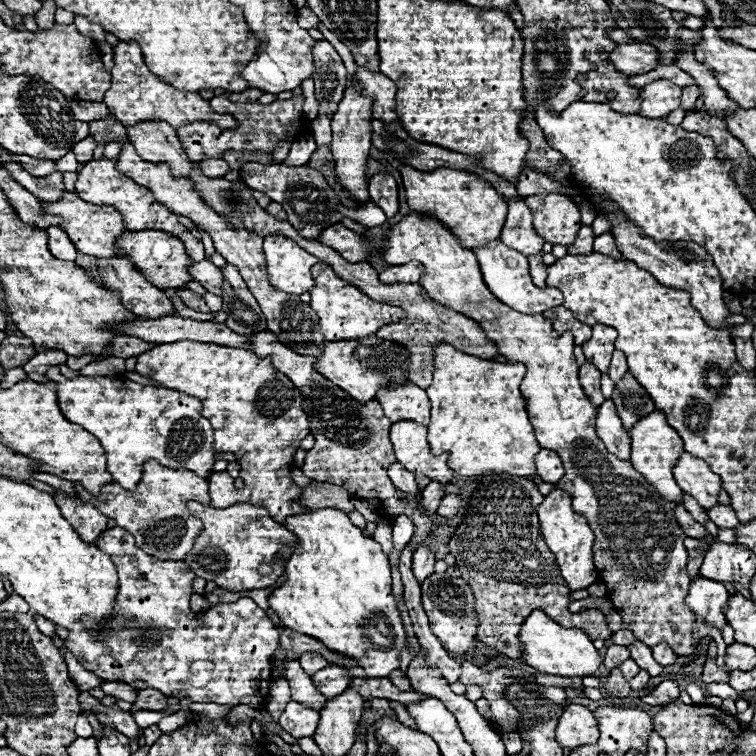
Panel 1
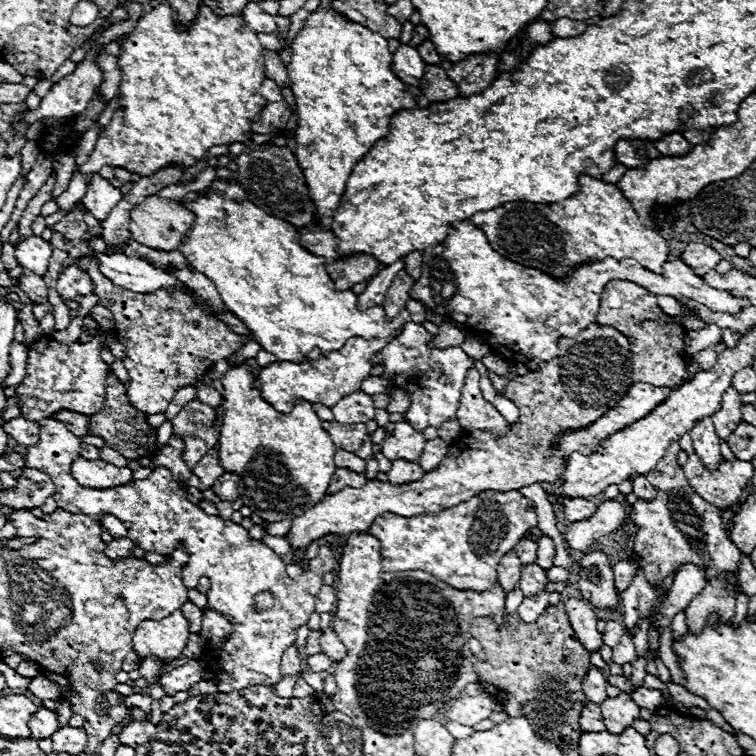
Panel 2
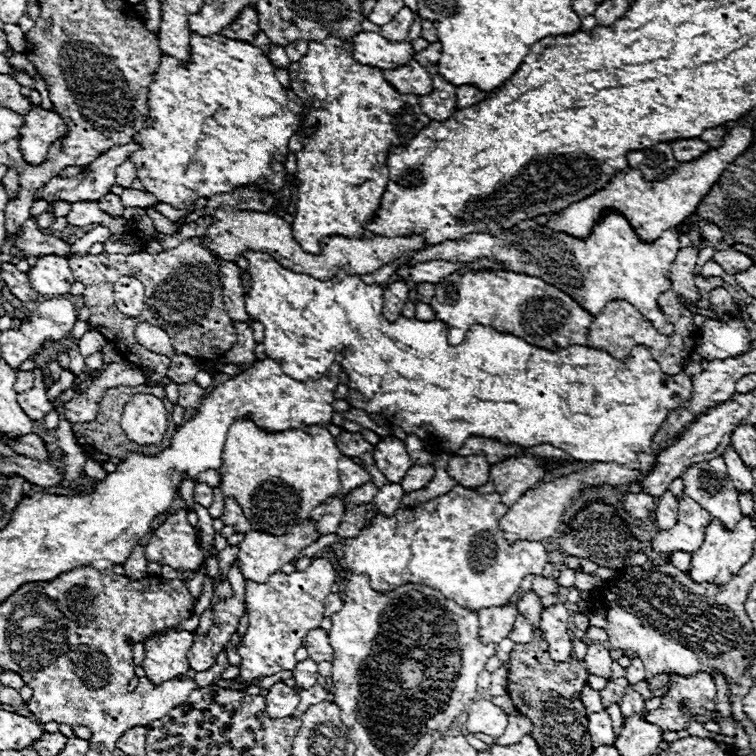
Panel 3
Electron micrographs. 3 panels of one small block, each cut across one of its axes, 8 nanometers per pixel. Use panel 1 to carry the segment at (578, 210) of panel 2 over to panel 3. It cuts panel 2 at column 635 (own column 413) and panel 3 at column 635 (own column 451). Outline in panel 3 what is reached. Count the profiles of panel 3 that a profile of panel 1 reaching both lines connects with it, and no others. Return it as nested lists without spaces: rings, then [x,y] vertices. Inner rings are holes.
[[[608,210],[594,226],[590,236],[576,238],[564,232],[554,232],[546,226],[536,224],[536,218],[520,220],[516,226],[492,236],[488,230],[472,232],[462,240],[446,240],[444,244],[420,250],[410,264],[424,260],[446,260],[446,262],[476,262],[480,258],[490,262],[500,262],[514,272],[526,272],[542,278],[544,282],[556,286],[564,294],[572,296],[584,310],[594,316],[610,300],[628,300],[636,310],[646,316],[658,332],[672,334],[672,324],[660,312],[656,302],[658,294],[670,288],[670,266],[678,254],[678,232],[666,230],[656,242],[642,242],[628,220],[616,212]]]

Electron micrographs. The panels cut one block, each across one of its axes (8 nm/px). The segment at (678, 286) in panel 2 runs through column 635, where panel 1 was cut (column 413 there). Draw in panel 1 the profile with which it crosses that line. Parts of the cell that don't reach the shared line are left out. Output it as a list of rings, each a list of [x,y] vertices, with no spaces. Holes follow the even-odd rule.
[[[412,260],[402,266],[390,266],[380,274],[380,280],[384,282],[418,282],[422,276],[422,264]]]

